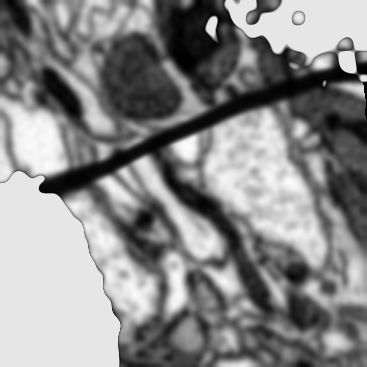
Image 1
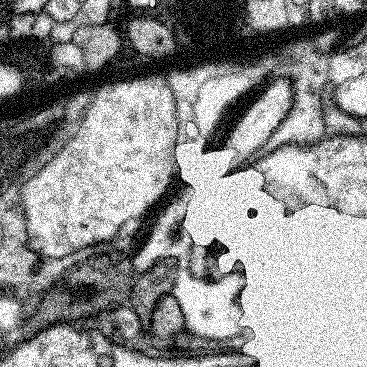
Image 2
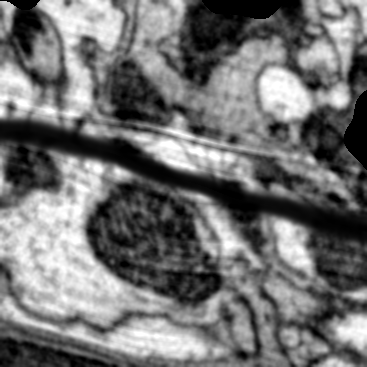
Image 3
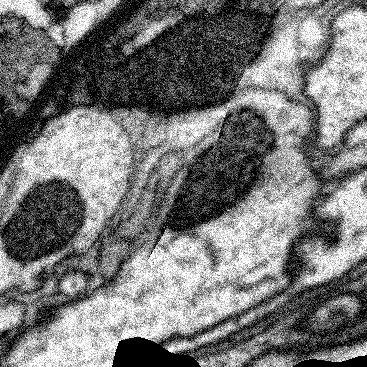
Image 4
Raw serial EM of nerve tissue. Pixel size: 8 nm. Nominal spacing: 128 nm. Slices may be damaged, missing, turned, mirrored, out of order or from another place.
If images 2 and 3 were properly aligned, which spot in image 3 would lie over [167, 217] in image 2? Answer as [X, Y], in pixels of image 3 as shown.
[234, 237]

